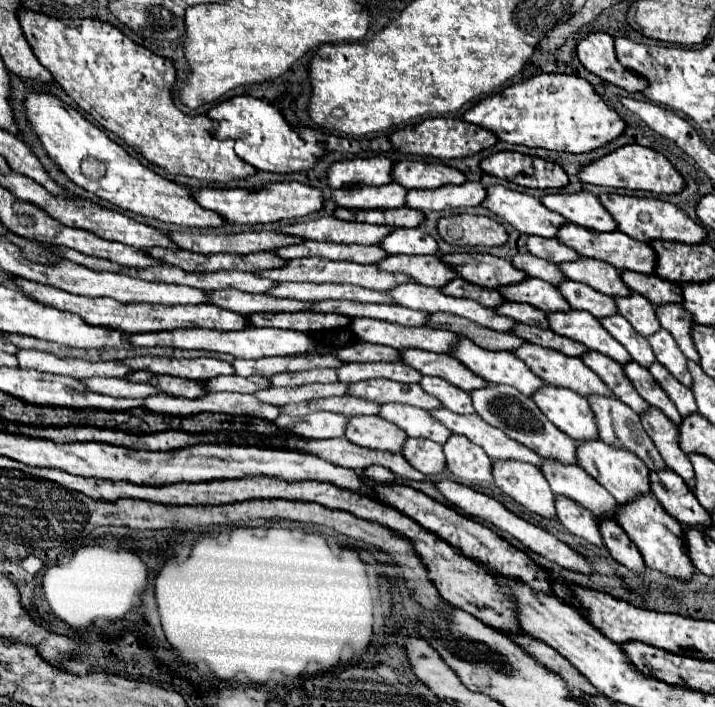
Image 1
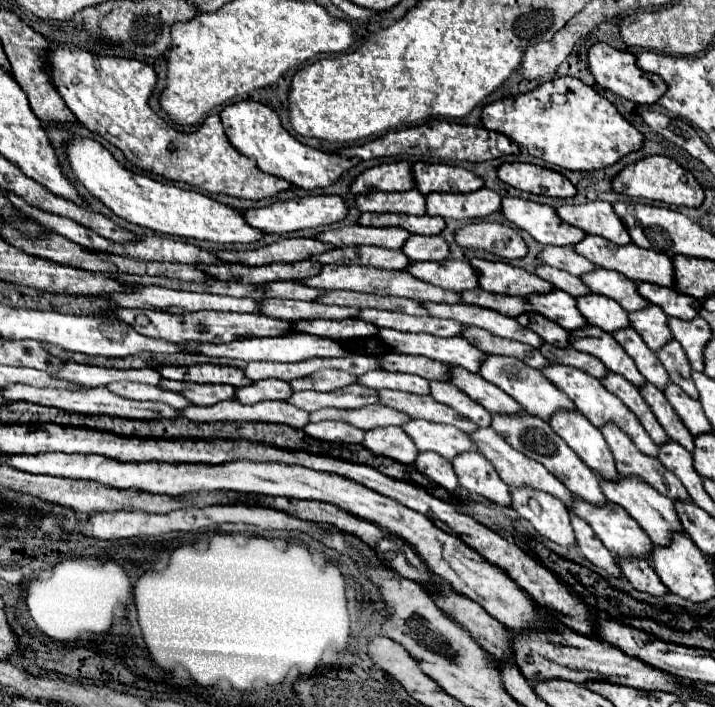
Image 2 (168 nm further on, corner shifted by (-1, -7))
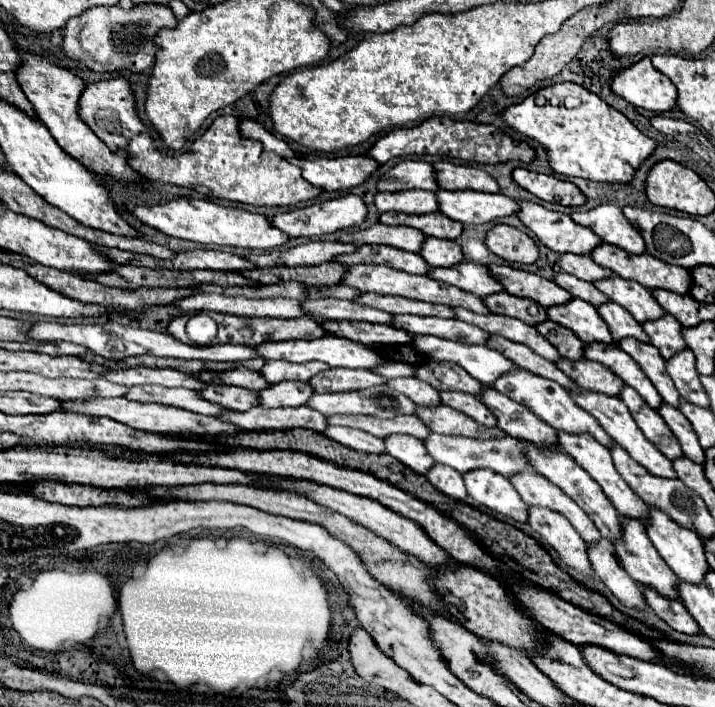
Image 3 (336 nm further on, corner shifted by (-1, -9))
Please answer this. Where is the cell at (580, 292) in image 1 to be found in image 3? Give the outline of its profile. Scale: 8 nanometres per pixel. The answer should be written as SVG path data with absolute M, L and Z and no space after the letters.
M607 302L607 304L599 306L597 310L599 310L601 318L607 322L609 332L615 342L619 342L623 338L637 338L639 342L649 344L649 336L645 334L641 324L623 306L619 306L615 302Z

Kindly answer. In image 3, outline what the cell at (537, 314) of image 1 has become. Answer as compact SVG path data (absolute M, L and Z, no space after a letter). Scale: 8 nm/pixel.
M545 320L541 324L535 326L541 336L545 336L557 350L563 358L567 360L581 360L583 358L583 348L585 344L569 330L569 328L563 328L551 320Z

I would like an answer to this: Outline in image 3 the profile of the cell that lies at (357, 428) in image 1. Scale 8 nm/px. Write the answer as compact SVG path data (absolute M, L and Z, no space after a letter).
M389 436L385 438L385 448L413 472L427 474L429 468L435 466L435 460L429 456L425 444L413 436Z

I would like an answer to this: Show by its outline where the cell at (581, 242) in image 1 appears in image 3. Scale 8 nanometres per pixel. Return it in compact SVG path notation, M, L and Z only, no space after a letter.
M599 244L591 252L591 258L603 268L613 270L617 276L635 280L651 290L665 288L675 294L689 294L693 286L693 278L687 268L655 260L651 254L629 254L613 244Z

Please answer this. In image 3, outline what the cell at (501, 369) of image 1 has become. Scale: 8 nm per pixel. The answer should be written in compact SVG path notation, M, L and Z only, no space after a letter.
M517 370L517 372L511 372L509 376L501 376L501 380L497 380L497 384L493 384L493 388L505 396L509 396L511 400L519 402L519 404L525 404L533 414L541 416L541 420L545 420L547 424L553 424L553 428L561 430L561 432L569 432L569 434L591 434L597 442L601 442L605 448L613 448L613 438L609 438L601 424L589 414L585 412L581 406L577 406L577 402L571 398L569 390L563 390L557 382L551 382L547 378L539 378L539 376L533 376L525 370Z

